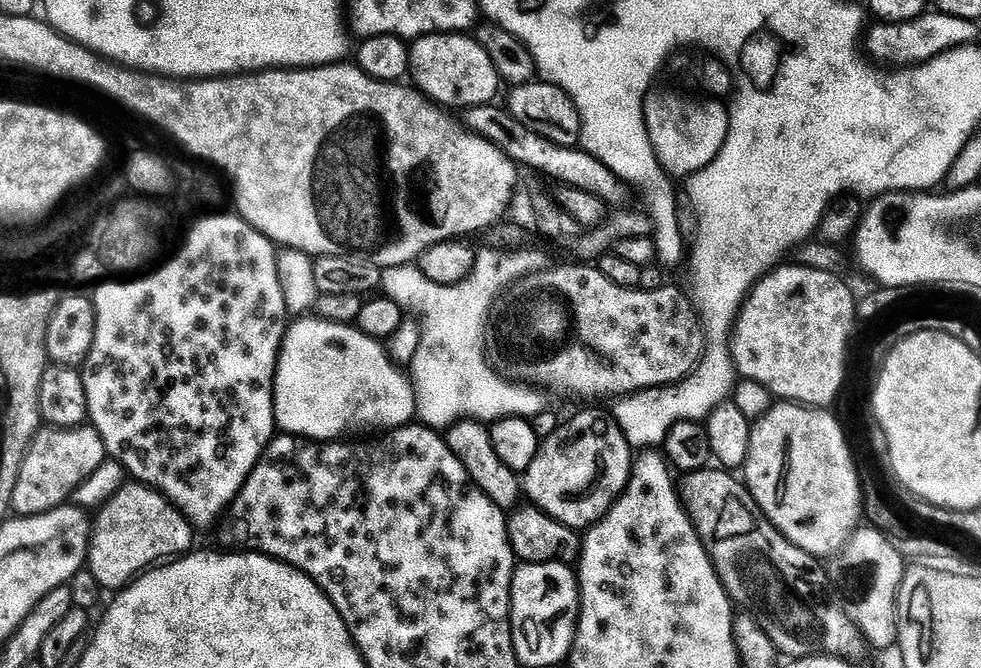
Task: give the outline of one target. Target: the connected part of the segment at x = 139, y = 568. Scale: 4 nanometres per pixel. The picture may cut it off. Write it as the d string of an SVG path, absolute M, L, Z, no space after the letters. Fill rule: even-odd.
M125 483L124 487L106 501L95 515L97 516L94 516L90 524L86 568L94 574L94 578L98 578L101 589L123 590L145 570L193 551L194 529L192 525L167 498L156 489L148 487L147 484Z

